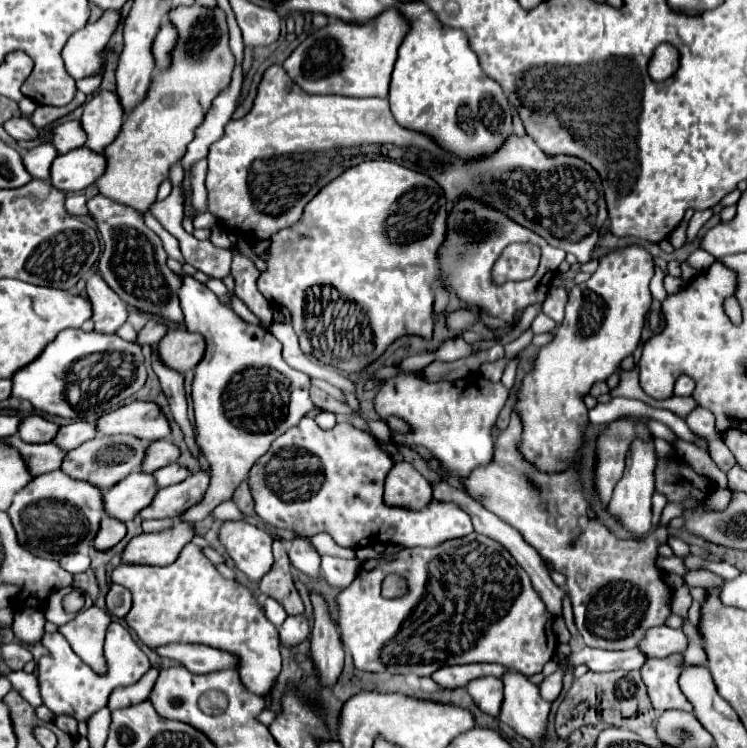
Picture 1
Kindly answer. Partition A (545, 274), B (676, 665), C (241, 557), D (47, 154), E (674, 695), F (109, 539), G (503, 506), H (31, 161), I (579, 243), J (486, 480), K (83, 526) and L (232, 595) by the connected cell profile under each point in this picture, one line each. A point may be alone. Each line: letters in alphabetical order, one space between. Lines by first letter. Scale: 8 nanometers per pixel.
A
B E
C
D H
F
G J
I
K
L

